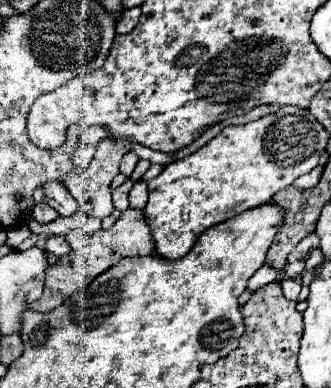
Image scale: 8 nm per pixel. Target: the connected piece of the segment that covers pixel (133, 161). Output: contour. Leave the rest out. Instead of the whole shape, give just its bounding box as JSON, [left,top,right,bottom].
[119,151,139,179]

